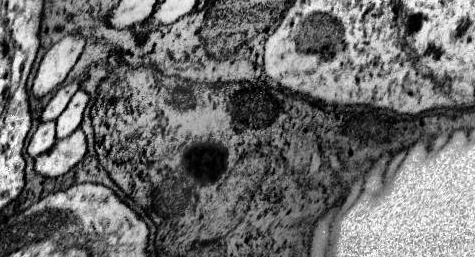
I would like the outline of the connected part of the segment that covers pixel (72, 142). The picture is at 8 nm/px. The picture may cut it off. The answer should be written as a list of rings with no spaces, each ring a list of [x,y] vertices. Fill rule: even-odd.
[[[77,128],[71,136],[57,140],[53,144],[51,150],[39,154],[35,158],[35,170],[41,176],[63,176],[67,174],[87,152],[87,142],[85,142],[85,134],[81,128]]]

